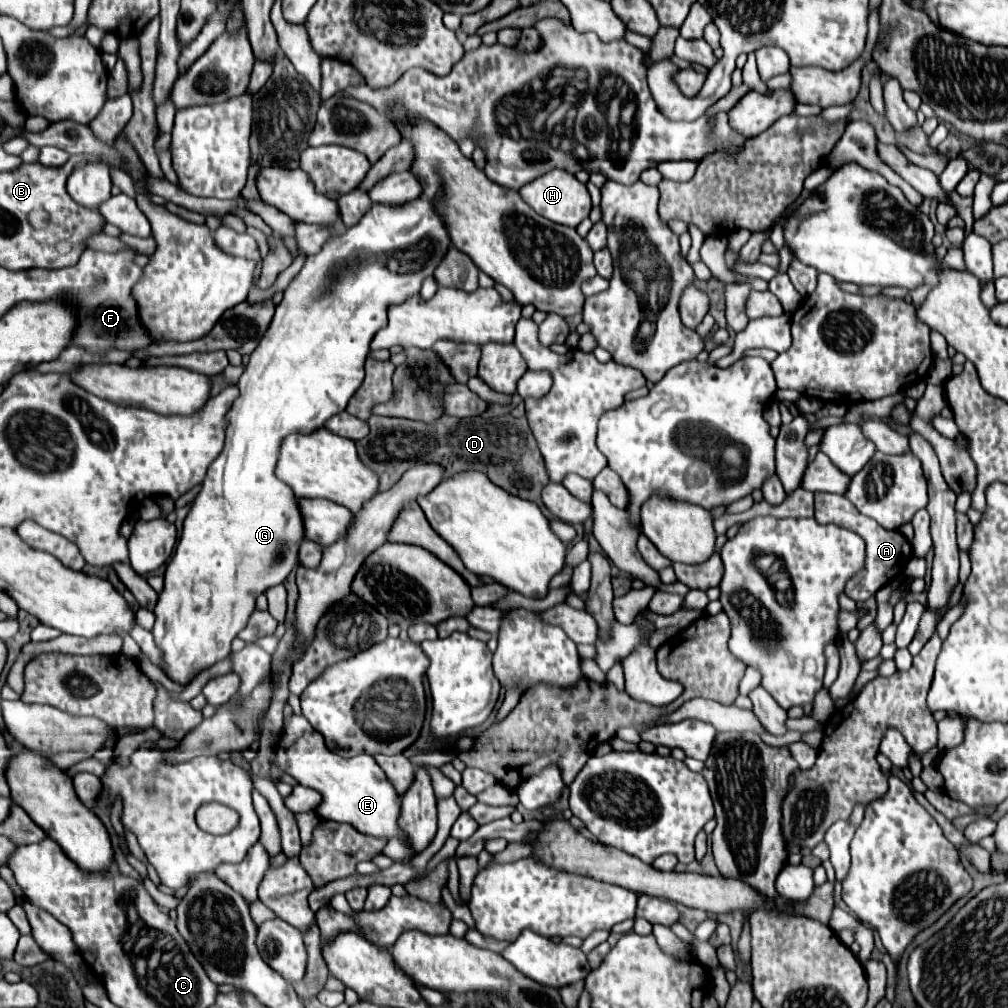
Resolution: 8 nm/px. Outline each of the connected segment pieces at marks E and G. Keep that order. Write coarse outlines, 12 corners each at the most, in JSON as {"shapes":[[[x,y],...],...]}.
{"shapes":[[[304,717],[276,765],[316,789],[322,819],[402,839],[400,797],[374,757],[330,751]],[[372,203],[310,255],[236,387],[152,629],[188,685],[296,567],[274,475],[452,241]]]}

